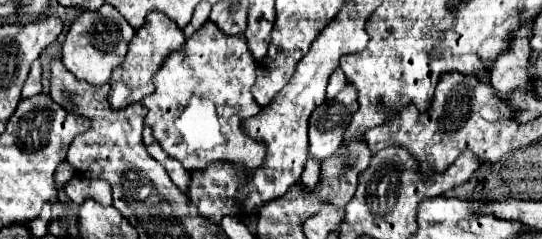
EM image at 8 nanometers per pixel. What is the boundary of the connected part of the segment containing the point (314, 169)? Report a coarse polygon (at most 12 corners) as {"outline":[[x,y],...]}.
{"outline":[[308,157],[302,181],[310,187],[320,177],[320,161]]}

